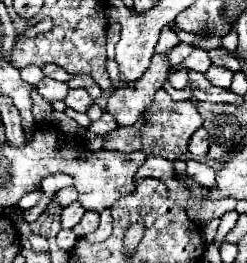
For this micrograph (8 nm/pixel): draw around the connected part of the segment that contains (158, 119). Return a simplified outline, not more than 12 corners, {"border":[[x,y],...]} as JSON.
{"border":[[164,88],[104,148],[142,150],[170,162],[202,126],[196,100],[174,102]]}

